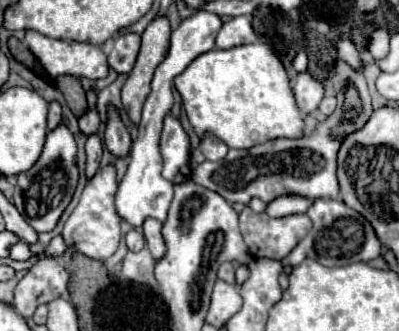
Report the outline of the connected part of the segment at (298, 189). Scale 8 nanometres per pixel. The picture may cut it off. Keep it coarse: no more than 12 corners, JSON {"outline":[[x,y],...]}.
{"outline":[[335,63],[337,109],[311,137],[203,161],[229,203],[339,193],[341,137],[373,113],[363,73]]}

